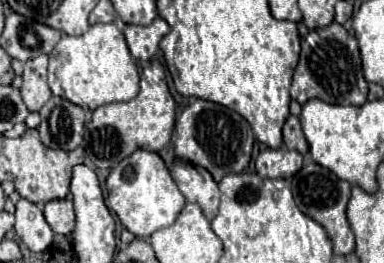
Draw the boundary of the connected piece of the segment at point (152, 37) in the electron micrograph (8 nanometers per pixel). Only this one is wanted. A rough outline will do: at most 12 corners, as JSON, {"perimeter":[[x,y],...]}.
{"perimeter":[[157,17],[147,27],[125,25],[131,55],[149,61],[169,25]]}

